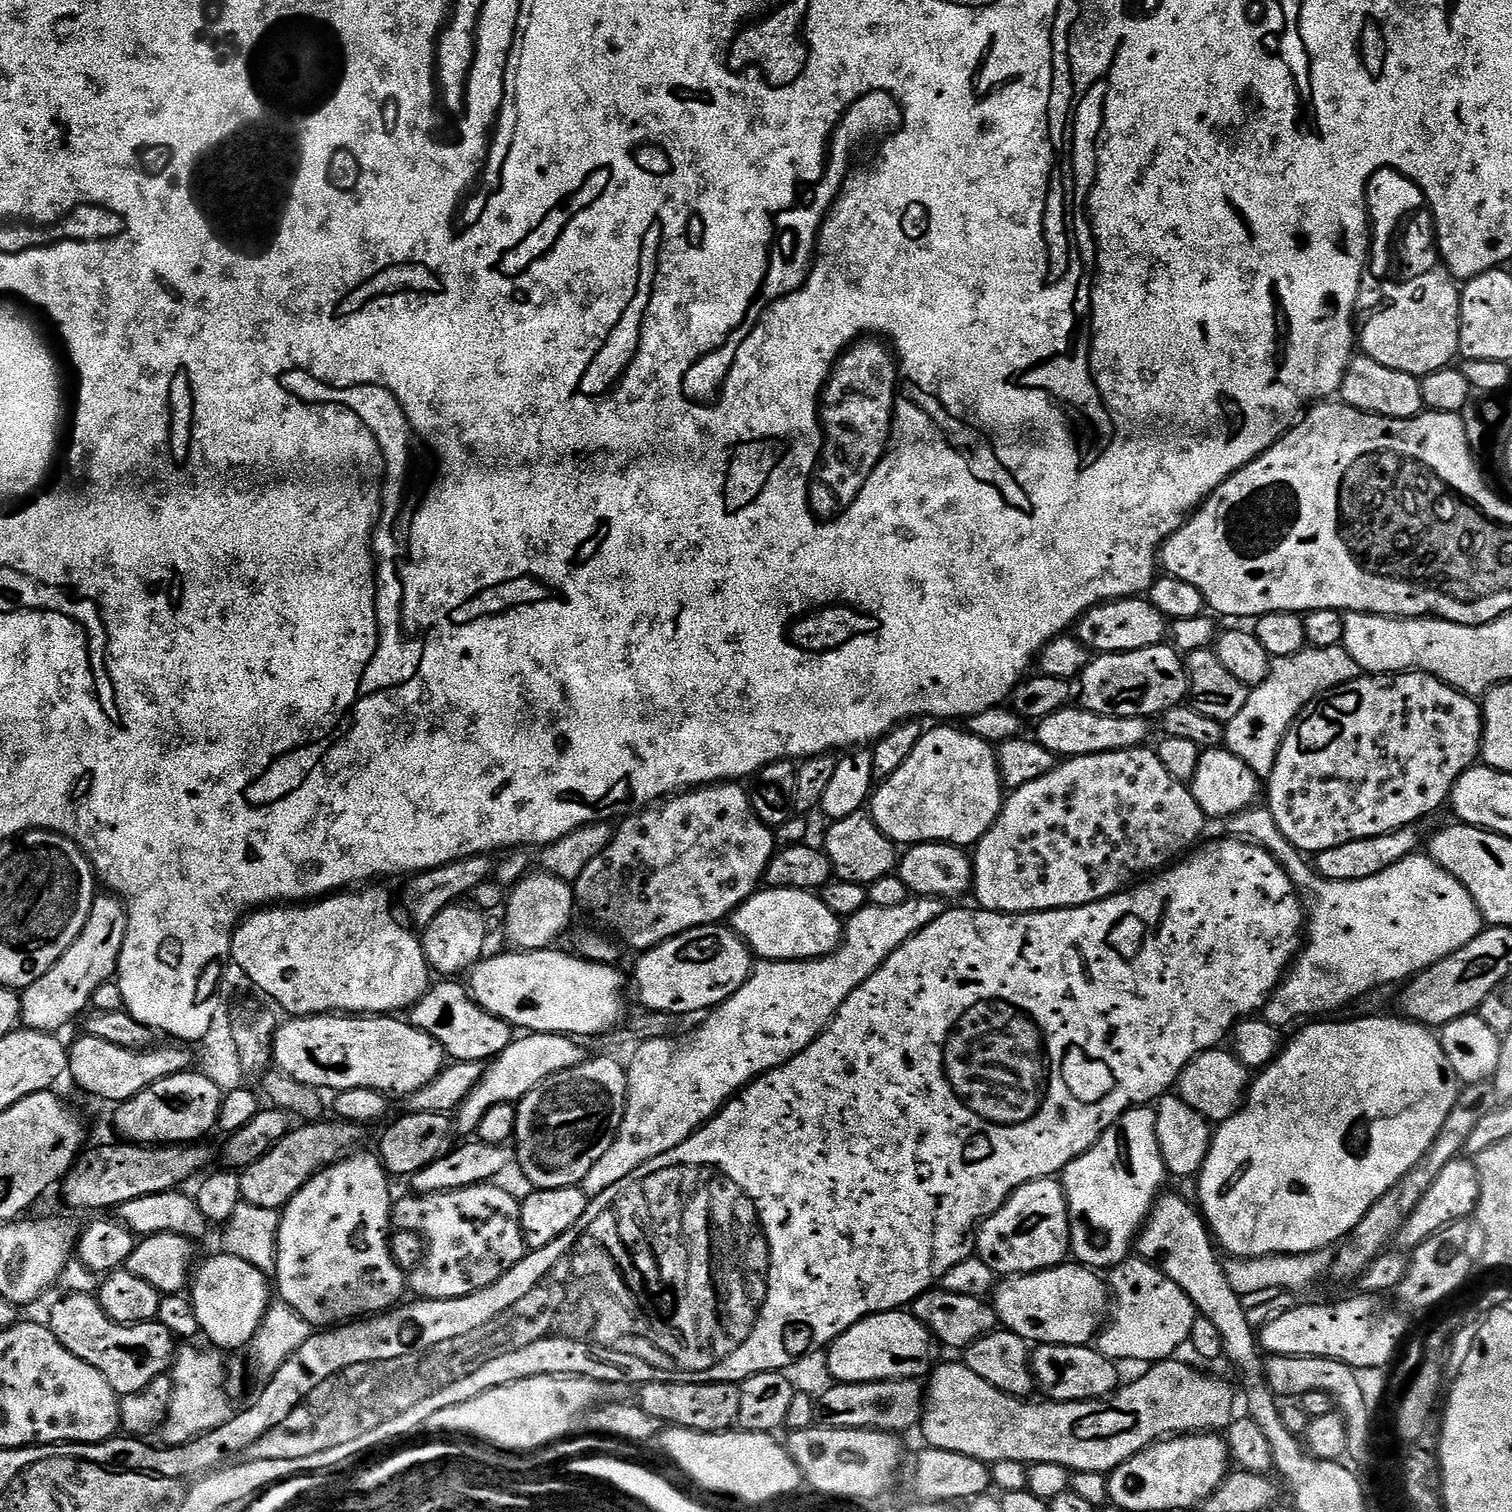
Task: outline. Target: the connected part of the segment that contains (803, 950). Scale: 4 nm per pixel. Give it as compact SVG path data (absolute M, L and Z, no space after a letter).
M803 888L757 890L730 917L731 927L760 960L817 960L840 945L842 920L824 905L815 891Z

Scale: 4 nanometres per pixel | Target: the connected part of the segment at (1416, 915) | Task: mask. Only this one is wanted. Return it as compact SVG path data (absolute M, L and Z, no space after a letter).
M1253 806L1247 808L1246 811L1240 812L1236 816L1227 817L1228 824L1227 835L1229 837L1246 840L1256 844L1262 850L1266 850L1271 856L1278 861L1286 870L1286 874L1290 878L1290 882L1296 887L1296 891L1300 894L1300 899L1306 913L1306 943L1301 947L1297 957L1292 961L1281 985L1272 993L1272 997L1268 999L1267 1004L1262 1009L1262 1018L1270 1026L1284 1030L1287 1024L1295 1022L1299 1016L1308 1016L1304 1018L1324 1018L1329 1014L1336 1014L1359 998L1368 990L1374 990L1375 987L1382 986L1383 983L1401 983L1416 975L1417 972L1424 972L1432 964L1437 964L1442 958L1446 958L1450 954L1454 954L1458 950L1462 950L1462 946L1466 946L1466 942L1470 942L1478 933L1483 932L1486 927L1486 921L1480 915L1478 906L1474 902L1474 898L1470 898L1470 894L1466 890L1466 886L1462 886L1462 882L1458 882L1458 878L1451 876L1446 870L1442 870L1442 866L1438 866L1432 861L1431 856L1427 854L1413 854L1402 858L1402 862L1398 862L1394 866L1390 866L1386 870L1382 870L1378 874L1374 874L1370 878L1362 878L1358 882L1334 882L1333 880L1324 880L1316 875L1313 865L1308 864L1305 857L1297 848L1286 838L1286 834L1282 834L1282 830L1278 830L1278 826L1274 822L1271 812L1264 806Z

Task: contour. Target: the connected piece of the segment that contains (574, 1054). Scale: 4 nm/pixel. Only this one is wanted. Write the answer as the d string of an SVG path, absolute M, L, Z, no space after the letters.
M534 1032L524 1034L513 1039L506 1050L502 1050L485 1067L484 1076L470 1090L470 1094L460 1103L460 1107L454 1113L454 1128L461 1132L464 1138L471 1137L475 1133L478 1122L486 1115L495 1104L516 1104L523 1096L530 1094L536 1085L542 1083L546 1078L558 1074L562 1070L570 1070L578 1066L586 1058L586 1052L579 1039L558 1032Z

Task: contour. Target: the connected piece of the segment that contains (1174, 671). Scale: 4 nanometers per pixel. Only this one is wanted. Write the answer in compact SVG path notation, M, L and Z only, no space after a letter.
M1167 643L1155 644L1133 652L1097 655L1089 659L1078 677L1079 707L1099 716L1156 718L1167 708L1183 705L1187 696L1188 669L1185 661L1181 653Z

